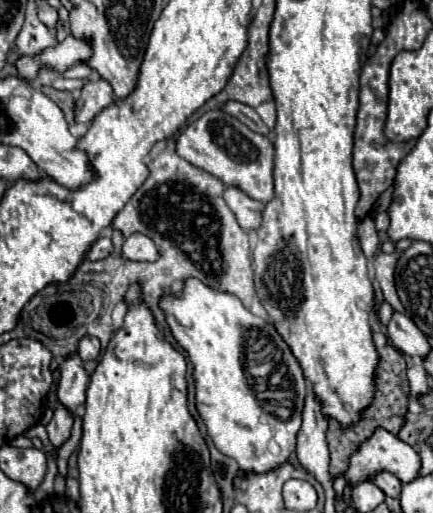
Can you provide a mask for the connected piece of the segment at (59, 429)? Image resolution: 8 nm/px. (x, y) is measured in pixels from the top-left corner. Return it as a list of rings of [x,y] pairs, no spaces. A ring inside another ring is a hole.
[[[57,405],[51,423],[45,427],[47,435],[49,435],[49,441],[51,441],[51,445],[53,445],[55,451],[59,451],[59,447],[65,441],[69,441],[69,437],[71,437],[71,425],[73,425],[73,415],[63,405]]]

